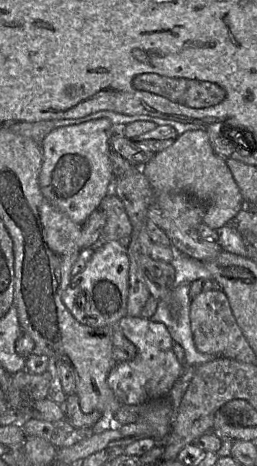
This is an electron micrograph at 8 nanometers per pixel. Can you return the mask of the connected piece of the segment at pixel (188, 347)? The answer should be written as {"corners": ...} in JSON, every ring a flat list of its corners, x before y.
{"corners":[[190,285,175,287,169,298,158,301,152,321,162,322,169,331,174,342,179,343,185,354,185,365,198,366,217,358,212,354,200,352,194,343,190,321,191,296]]}

